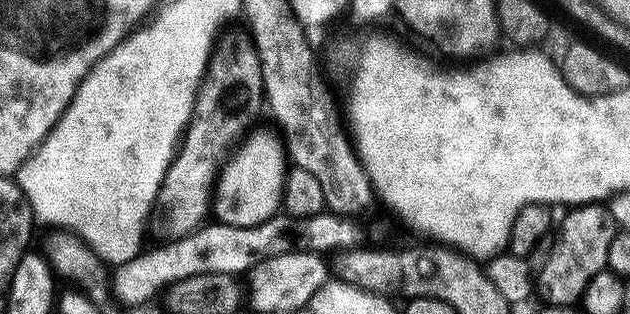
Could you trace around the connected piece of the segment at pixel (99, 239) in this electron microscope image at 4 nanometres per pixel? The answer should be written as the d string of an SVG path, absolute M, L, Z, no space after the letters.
M158 21L158 25L150 25L150 33L143 33L139 28L131 32L125 41L112 50L104 59L100 59L90 68L89 75L82 80L74 102L66 109L62 118L55 123L52 131L47 135L45 141L30 154L30 158L19 167L16 180L18 185L24 191L28 199L31 211L35 218L50 227L61 227L66 231L73 231L81 236L82 240L93 249L95 255L102 263L110 267L117 267L128 263L133 257L143 252L142 245L142 224L146 221L146 216L151 216L158 199L158 189L162 185L164 175L168 167L174 161L174 155L180 148L180 142L185 134L186 127L194 116L194 100L198 96L199 86L202 84L203 77L206 76L206 70L202 68L202 49L194 45L194 49L178 49L178 45L170 45L170 33L174 33L174 25L170 21Z

